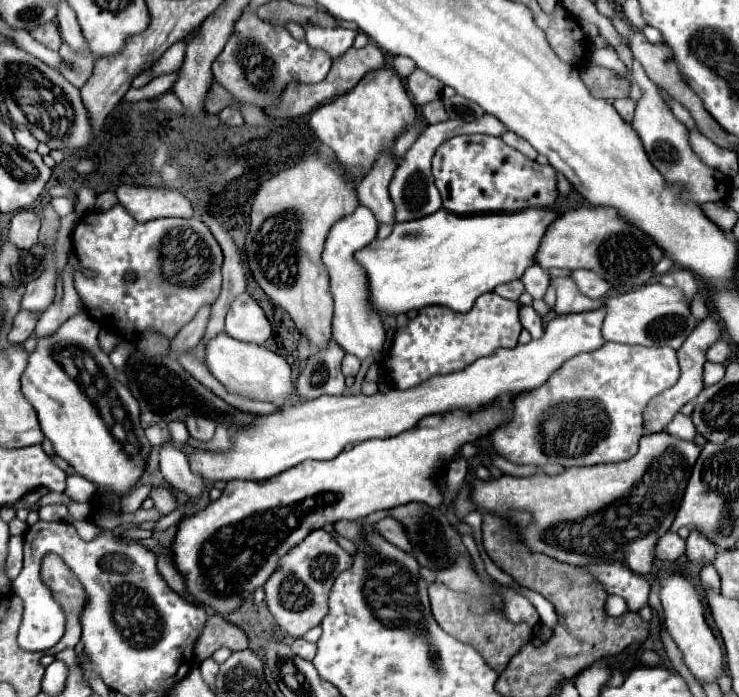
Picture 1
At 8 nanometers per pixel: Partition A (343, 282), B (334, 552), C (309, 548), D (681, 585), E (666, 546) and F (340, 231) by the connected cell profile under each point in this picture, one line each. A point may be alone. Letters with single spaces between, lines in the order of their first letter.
A F
B C
D
E

